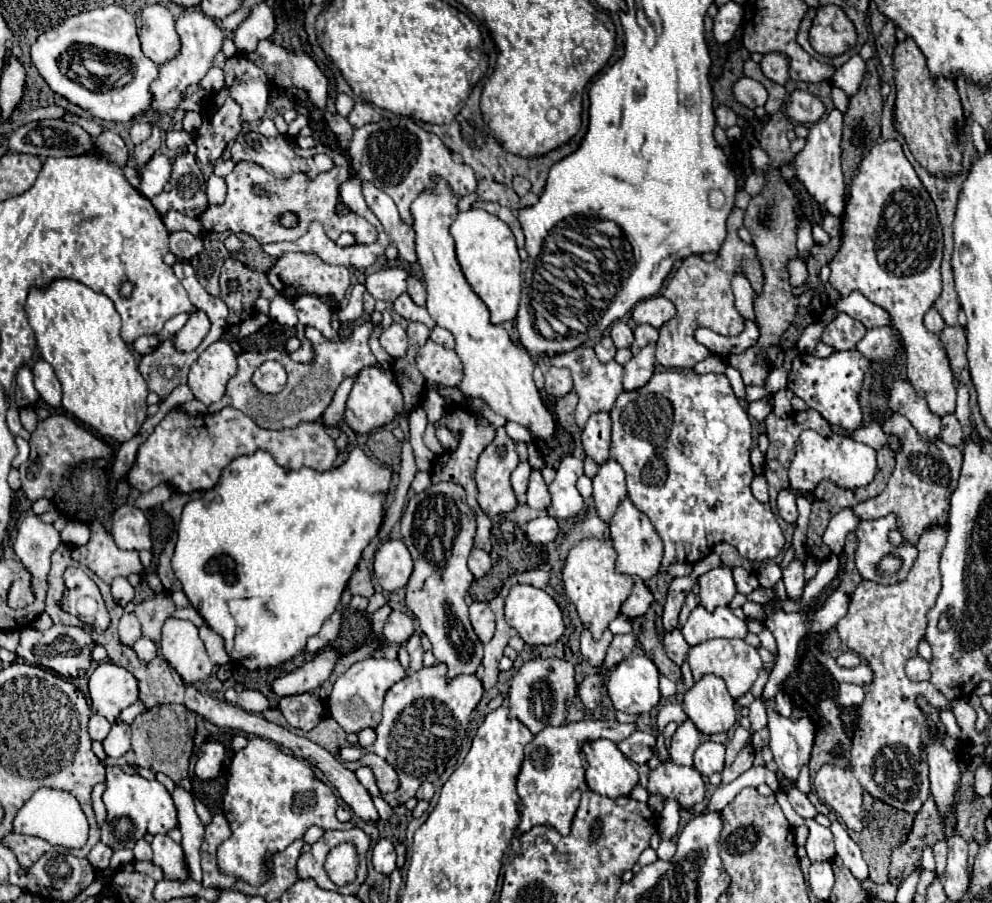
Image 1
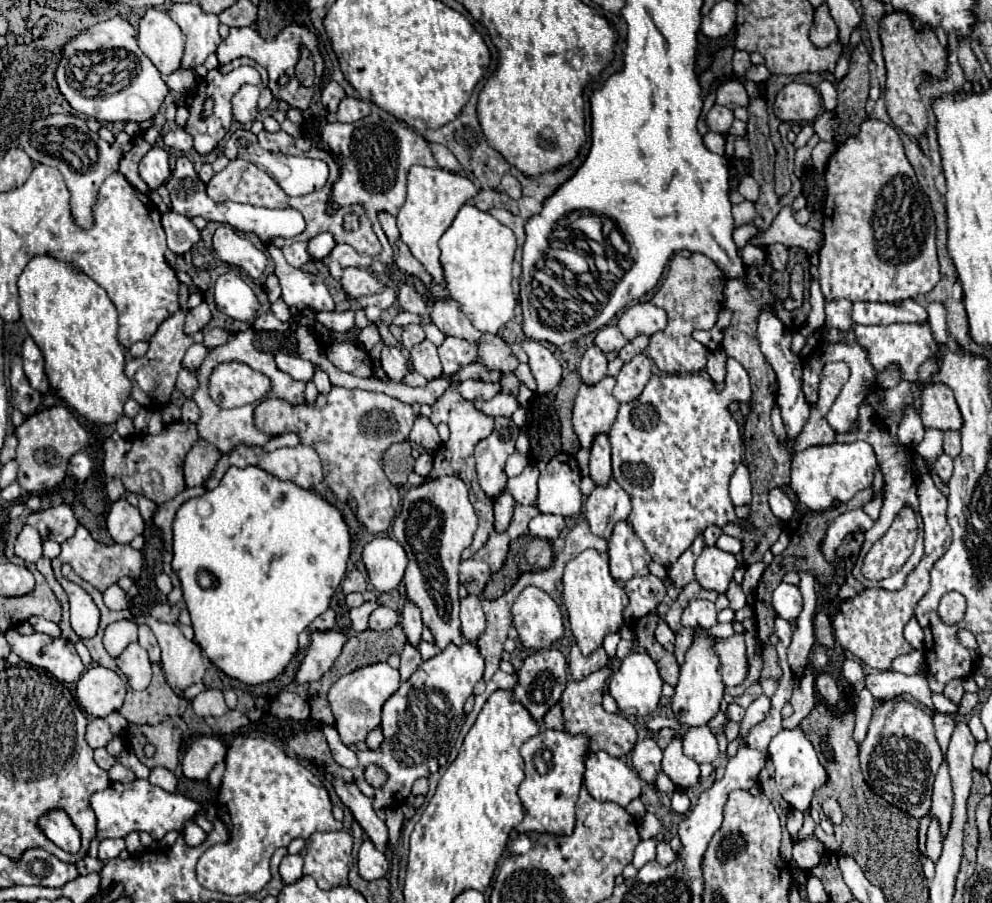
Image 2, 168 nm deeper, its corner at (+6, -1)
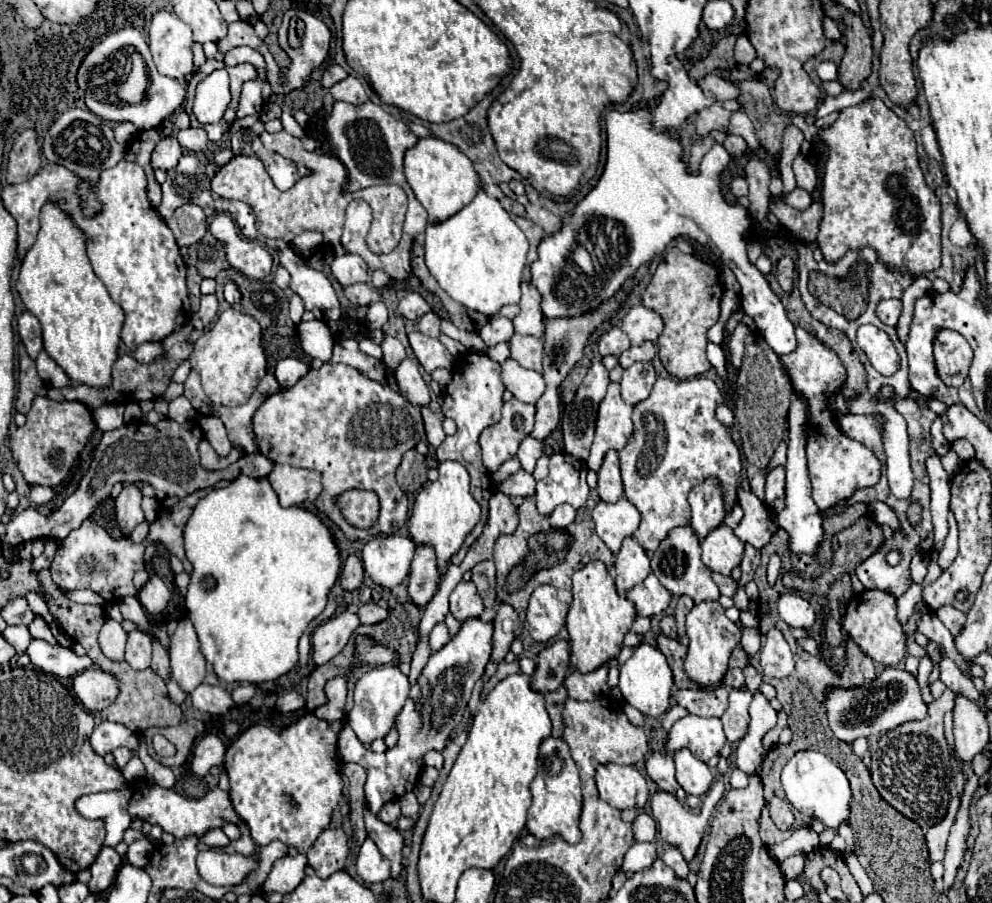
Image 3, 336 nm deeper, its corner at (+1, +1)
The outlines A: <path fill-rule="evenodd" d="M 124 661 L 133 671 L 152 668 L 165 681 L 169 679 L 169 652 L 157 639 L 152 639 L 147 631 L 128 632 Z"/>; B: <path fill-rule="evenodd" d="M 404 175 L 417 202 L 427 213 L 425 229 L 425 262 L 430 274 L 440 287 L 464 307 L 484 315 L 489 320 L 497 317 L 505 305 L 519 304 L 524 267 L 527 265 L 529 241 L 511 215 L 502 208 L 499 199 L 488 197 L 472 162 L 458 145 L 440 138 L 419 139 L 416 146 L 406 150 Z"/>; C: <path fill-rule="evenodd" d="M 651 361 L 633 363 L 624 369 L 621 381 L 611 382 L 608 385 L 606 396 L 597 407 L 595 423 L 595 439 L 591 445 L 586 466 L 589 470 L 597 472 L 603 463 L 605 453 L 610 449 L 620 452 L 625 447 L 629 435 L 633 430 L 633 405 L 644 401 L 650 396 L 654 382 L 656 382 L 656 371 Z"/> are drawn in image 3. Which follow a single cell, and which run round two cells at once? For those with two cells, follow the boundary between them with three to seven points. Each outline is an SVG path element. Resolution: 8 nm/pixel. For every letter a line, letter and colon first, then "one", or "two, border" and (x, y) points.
A: two, border (151, 638), (151, 653), (151, 667)
B: two, border (483, 189), (448, 218), (436, 224), (427, 225)
C: two, border (619, 382), (621, 397), (632, 405)

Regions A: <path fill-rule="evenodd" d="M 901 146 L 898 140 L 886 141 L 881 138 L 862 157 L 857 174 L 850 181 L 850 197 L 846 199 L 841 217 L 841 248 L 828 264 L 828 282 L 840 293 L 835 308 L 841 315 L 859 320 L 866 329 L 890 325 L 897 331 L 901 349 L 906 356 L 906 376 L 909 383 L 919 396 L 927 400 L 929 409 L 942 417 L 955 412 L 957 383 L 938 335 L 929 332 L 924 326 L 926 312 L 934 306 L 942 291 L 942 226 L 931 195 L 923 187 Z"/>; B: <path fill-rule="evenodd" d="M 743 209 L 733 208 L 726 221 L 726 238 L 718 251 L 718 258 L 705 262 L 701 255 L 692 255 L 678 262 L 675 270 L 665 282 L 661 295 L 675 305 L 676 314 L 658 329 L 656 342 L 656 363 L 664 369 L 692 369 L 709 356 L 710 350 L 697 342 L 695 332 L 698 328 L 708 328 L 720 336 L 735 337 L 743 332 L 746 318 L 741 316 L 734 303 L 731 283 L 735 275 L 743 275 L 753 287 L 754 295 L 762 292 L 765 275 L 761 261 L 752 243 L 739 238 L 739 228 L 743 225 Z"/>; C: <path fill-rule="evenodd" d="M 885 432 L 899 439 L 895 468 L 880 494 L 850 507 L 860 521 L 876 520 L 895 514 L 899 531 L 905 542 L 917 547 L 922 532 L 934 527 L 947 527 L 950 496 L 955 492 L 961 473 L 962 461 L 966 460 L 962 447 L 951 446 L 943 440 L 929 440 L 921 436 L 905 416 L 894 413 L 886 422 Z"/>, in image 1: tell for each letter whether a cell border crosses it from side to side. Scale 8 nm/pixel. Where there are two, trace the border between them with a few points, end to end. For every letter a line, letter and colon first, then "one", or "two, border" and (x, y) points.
A: two, border (840, 298), (845, 297), (851, 291), (860, 291), (888, 313), (890, 324)
B: one
C: one

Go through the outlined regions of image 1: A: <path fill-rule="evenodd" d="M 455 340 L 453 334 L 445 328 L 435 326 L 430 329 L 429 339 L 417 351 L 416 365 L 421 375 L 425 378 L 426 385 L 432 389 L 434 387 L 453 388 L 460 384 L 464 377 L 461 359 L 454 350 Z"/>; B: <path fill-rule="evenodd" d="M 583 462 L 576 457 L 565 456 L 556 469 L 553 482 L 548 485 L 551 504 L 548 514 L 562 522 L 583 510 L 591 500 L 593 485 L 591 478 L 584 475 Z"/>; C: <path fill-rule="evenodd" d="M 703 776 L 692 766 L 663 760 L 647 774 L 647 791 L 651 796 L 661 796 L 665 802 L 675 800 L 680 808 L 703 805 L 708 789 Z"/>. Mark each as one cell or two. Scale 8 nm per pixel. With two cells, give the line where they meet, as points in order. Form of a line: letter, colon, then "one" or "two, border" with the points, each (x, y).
A: two, border (429, 339), (444, 347), (453, 349)
B: two, border (583, 475), (576, 481), (575, 486), (586, 500)
C: one

